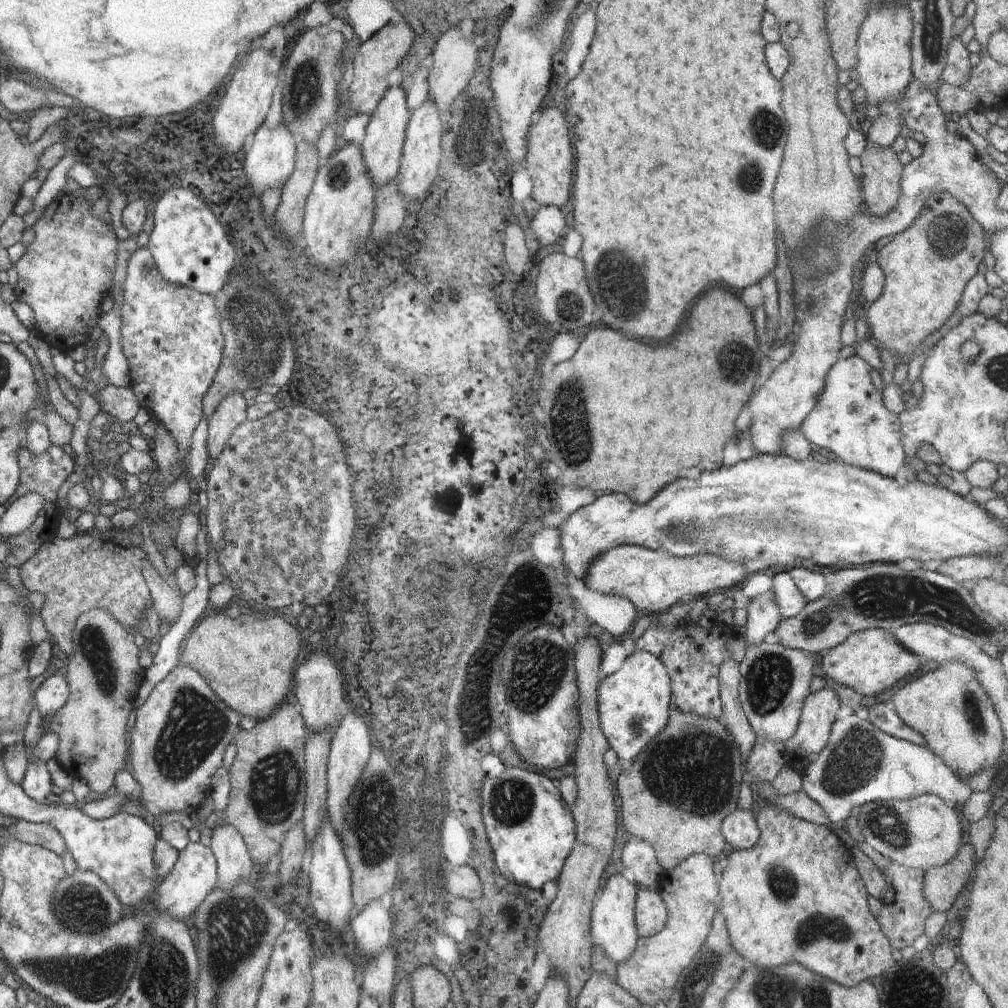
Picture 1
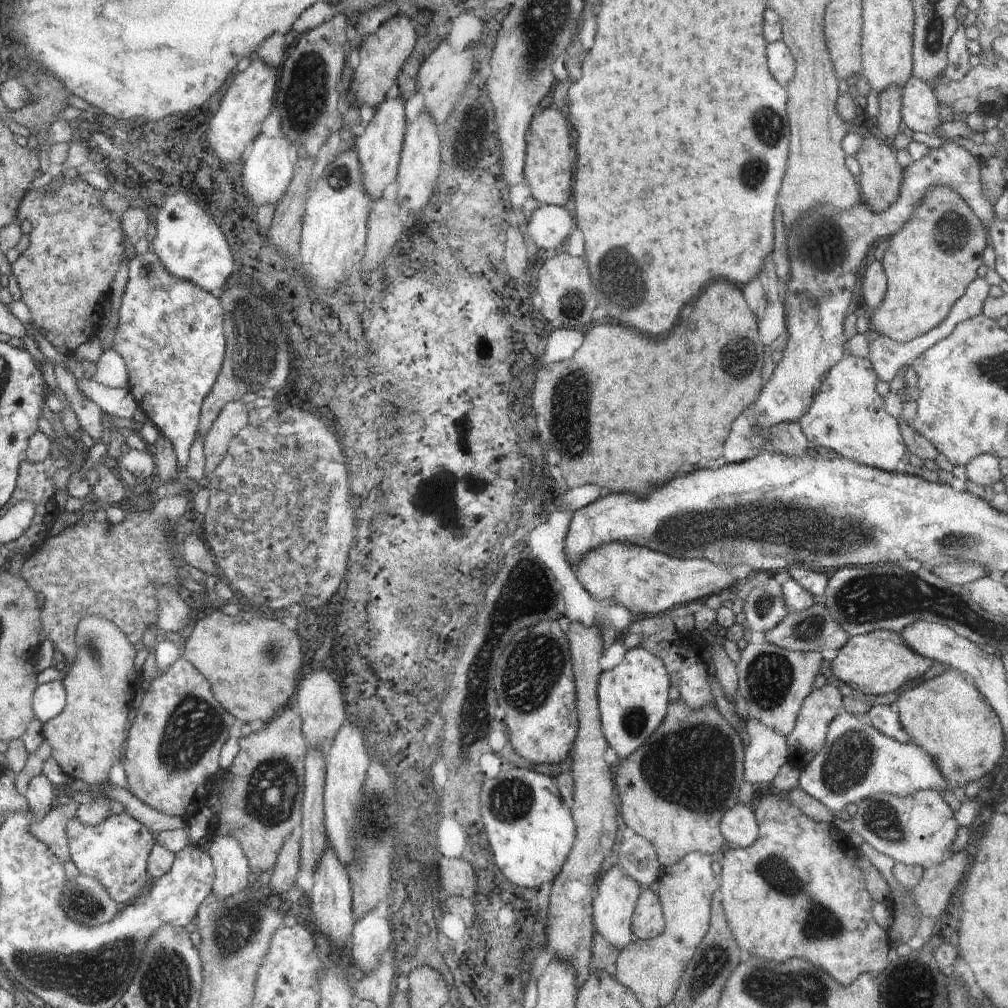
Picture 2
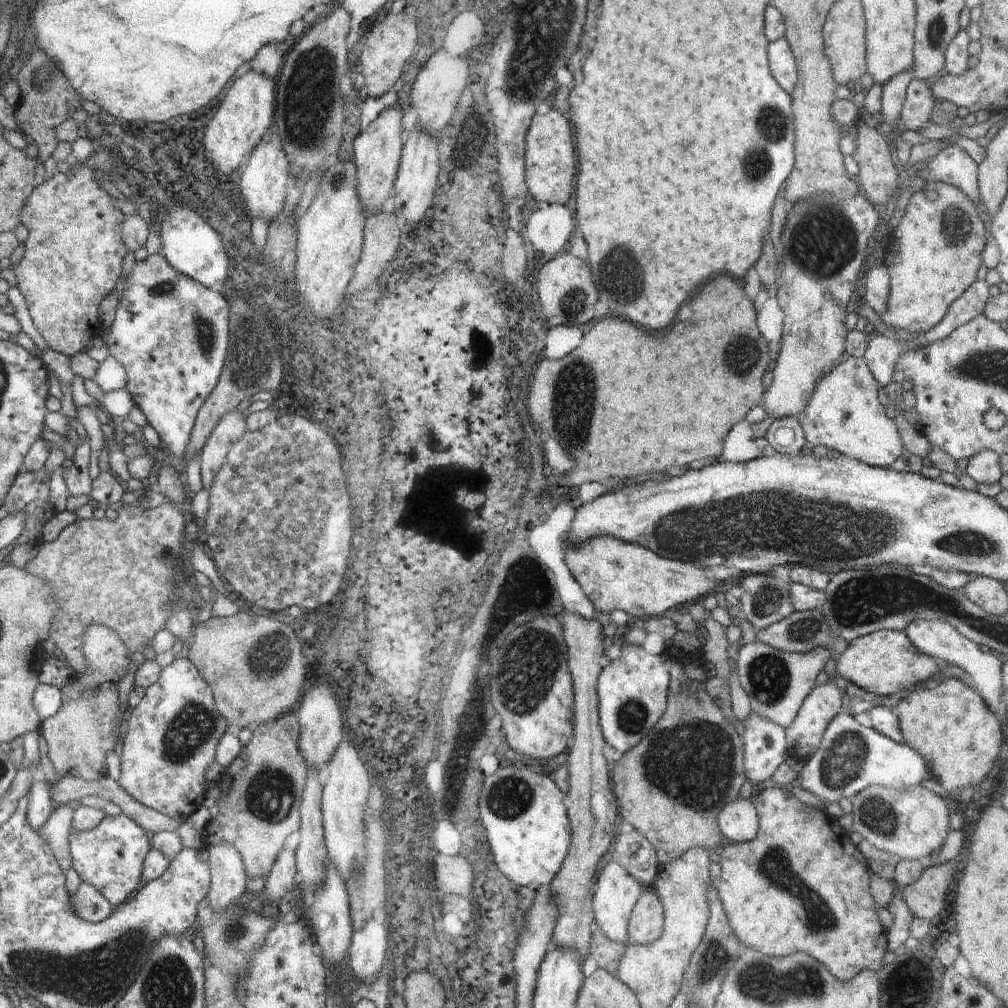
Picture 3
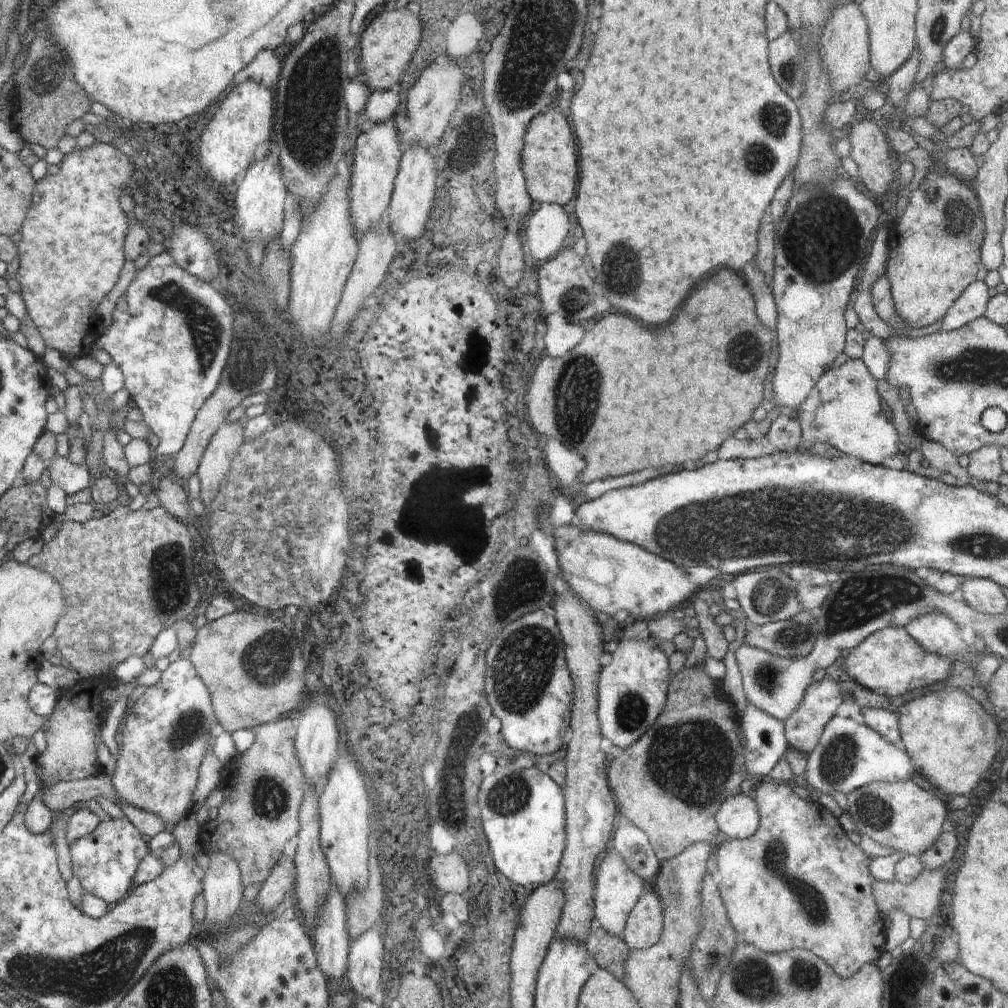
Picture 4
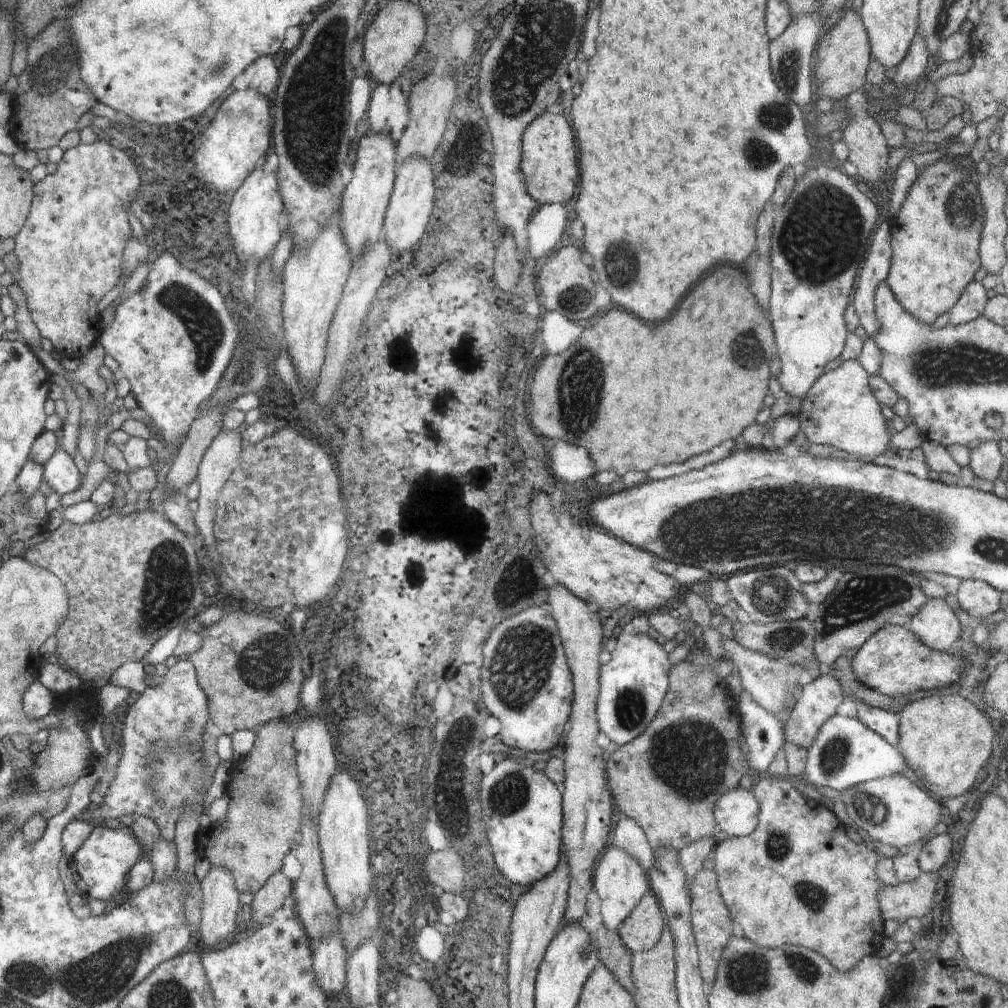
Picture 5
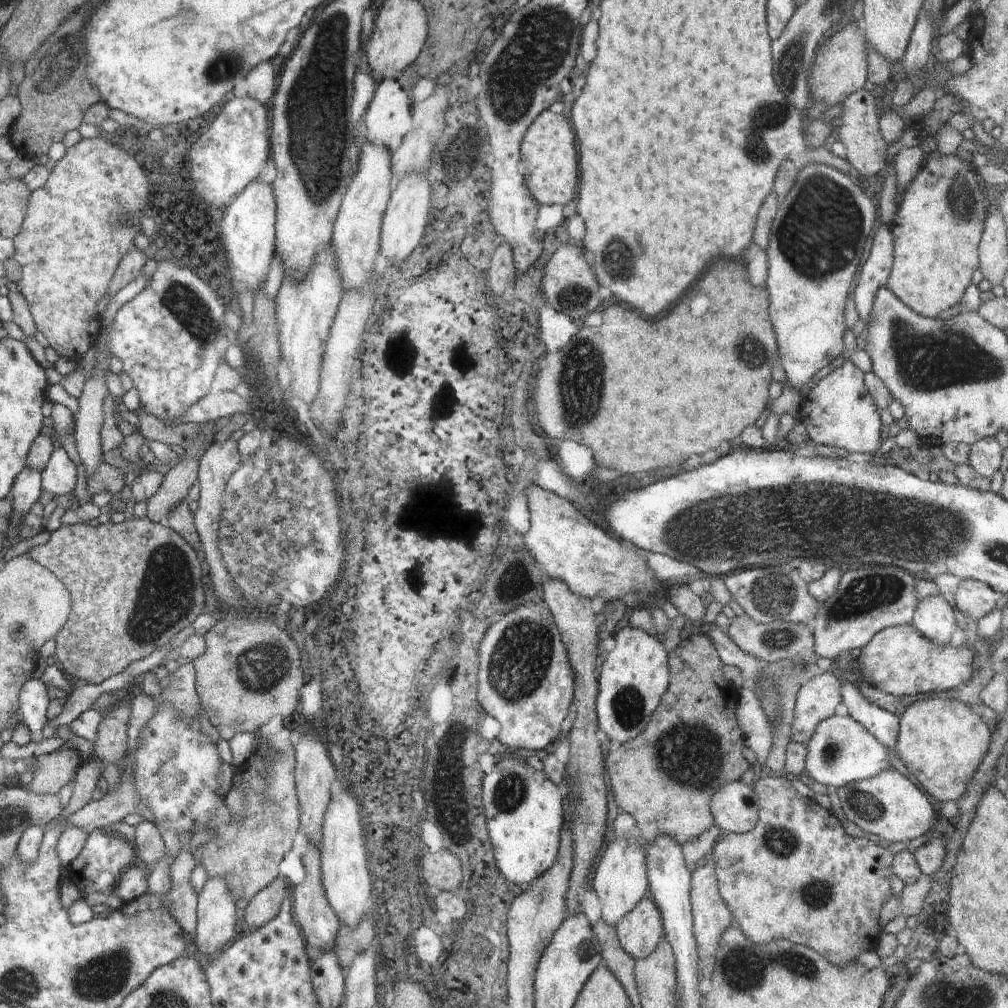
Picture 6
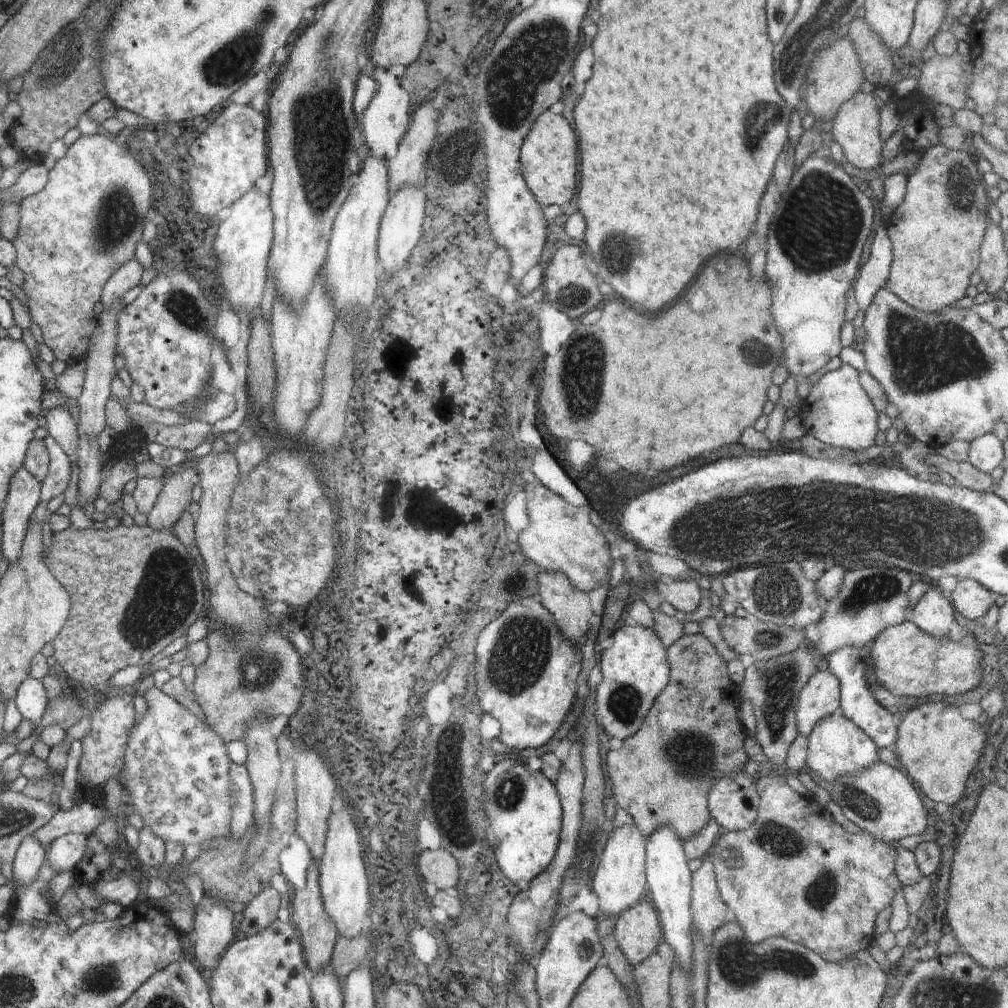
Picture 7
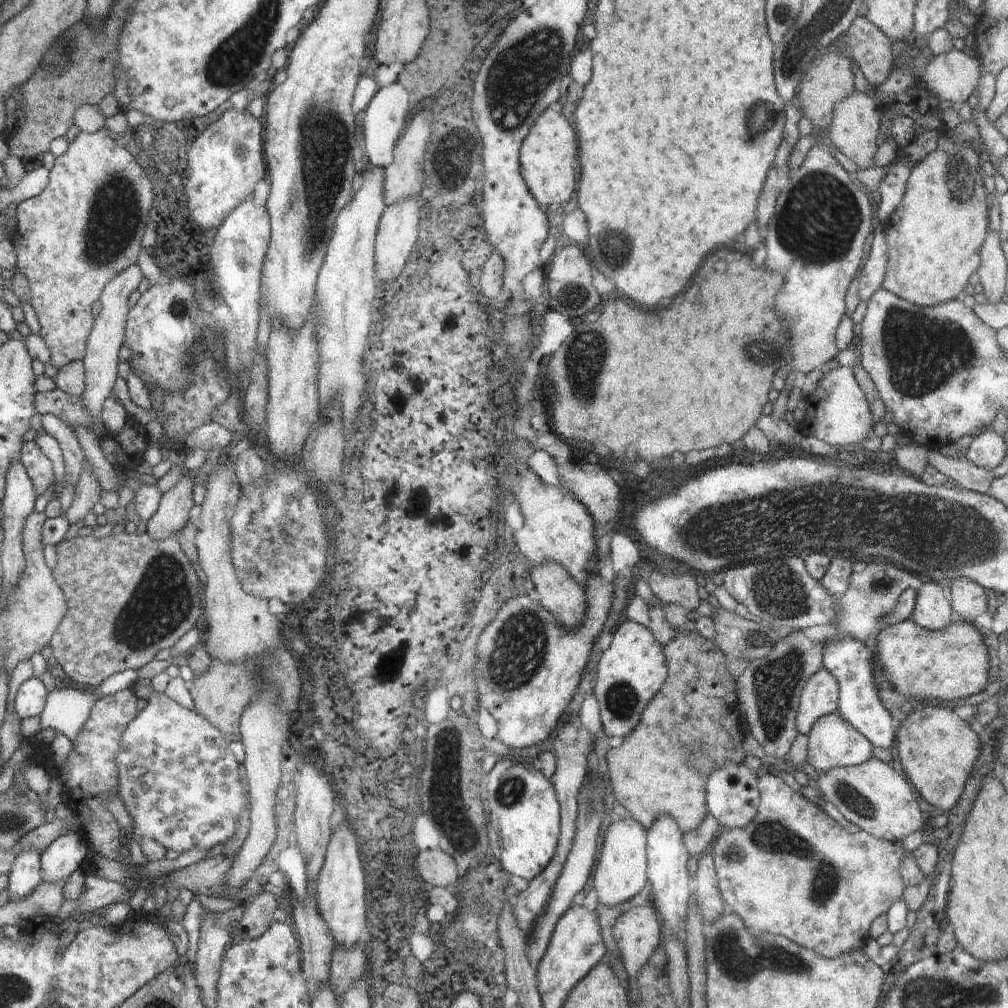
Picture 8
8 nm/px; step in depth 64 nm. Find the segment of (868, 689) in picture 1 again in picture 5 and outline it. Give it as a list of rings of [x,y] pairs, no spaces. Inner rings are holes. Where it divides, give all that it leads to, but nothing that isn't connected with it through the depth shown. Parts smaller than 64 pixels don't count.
[[[889,625],[878,630],[865,644],[850,655],[851,668],[856,679],[882,695],[908,695],[916,690],[932,690],[967,680],[972,673],[967,660],[958,650],[949,653],[927,648],[907,629]]]

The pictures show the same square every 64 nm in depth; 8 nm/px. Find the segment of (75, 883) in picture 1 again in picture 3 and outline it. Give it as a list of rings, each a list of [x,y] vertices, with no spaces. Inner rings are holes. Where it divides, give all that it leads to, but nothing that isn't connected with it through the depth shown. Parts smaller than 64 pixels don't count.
[[[86,882],[80,884],[75,894],[68,895],[68,902],[76,916],[92,923],[106,920],[115,909],[115,906],[110,904],[94,886]]]

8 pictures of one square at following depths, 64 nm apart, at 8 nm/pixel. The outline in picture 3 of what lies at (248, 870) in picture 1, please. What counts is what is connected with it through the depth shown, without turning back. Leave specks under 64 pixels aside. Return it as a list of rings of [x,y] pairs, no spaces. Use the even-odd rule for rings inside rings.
[[[223,842],[208,848],[210,886],[206,899],[214,912],[222,912],[230,902],[236,902],[246,890],[248,877],[236,846]]]

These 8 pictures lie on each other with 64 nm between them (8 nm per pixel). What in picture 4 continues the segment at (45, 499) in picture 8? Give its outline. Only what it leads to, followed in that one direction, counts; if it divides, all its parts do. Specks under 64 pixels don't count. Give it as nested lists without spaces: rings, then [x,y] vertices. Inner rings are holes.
[[[57,455],[55,457],[48,464],[50,476],[66,495],[82,492],[91,486],[91,475],[86,460],[83,460],[82,464],[72,464],[66,457],[61,458]]]

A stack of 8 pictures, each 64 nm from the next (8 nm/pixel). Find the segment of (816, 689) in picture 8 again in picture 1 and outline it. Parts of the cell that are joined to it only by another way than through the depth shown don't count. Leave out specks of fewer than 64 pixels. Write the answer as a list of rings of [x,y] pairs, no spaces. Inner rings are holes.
[[[824,687],[808,695],[802,707],[796,732],[784,743],[786,748],[784,750],[784,760],[788,767],[802,775],[805,768],[808,768],[813,760],[816,760],[816,757],[826,748],[826,744],[830,740],[830,730],[837,719],[836,712],[838,712],[840,706],[840,698],[836,696],[836,692],[832,688]]]

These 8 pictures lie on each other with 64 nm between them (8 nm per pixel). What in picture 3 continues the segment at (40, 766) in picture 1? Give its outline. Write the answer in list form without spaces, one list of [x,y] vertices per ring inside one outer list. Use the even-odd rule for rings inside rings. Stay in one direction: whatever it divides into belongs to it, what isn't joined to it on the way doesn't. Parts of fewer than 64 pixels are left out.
[[[48,780],[34,782],[27,798],[27,820],[30,827],[40,829],[54,810],[51,798],[51,783]]]

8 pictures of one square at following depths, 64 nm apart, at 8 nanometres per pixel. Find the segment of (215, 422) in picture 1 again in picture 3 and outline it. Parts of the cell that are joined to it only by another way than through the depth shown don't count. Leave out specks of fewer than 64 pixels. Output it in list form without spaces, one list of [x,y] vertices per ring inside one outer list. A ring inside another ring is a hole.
[[[236,409],[224,414],[204,444],[200,453],[200,472],[204,490],[209,491],[212,488],[216,474],[226,464],[230,447],[247,431],[244,418]]]

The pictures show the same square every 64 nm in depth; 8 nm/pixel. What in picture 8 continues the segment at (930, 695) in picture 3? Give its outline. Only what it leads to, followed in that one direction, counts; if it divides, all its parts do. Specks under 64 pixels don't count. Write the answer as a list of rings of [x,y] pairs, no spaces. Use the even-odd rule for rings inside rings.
[[[938,705],[912,712],[897,727],[898,756],[907,779],[934,808],[953,808],[964,792],[964,784],[980,756],[980,743],[988,737],[987,733],[960,719],[952,709]]]

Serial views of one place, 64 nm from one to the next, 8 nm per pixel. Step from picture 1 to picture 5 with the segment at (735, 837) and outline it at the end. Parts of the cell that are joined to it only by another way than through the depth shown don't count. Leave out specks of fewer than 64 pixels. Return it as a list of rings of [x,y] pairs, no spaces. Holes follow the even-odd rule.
[[[738,786],[717,801],[714,819],[722,836],[746,837],[759,824],[759,805],[751,791]]]

